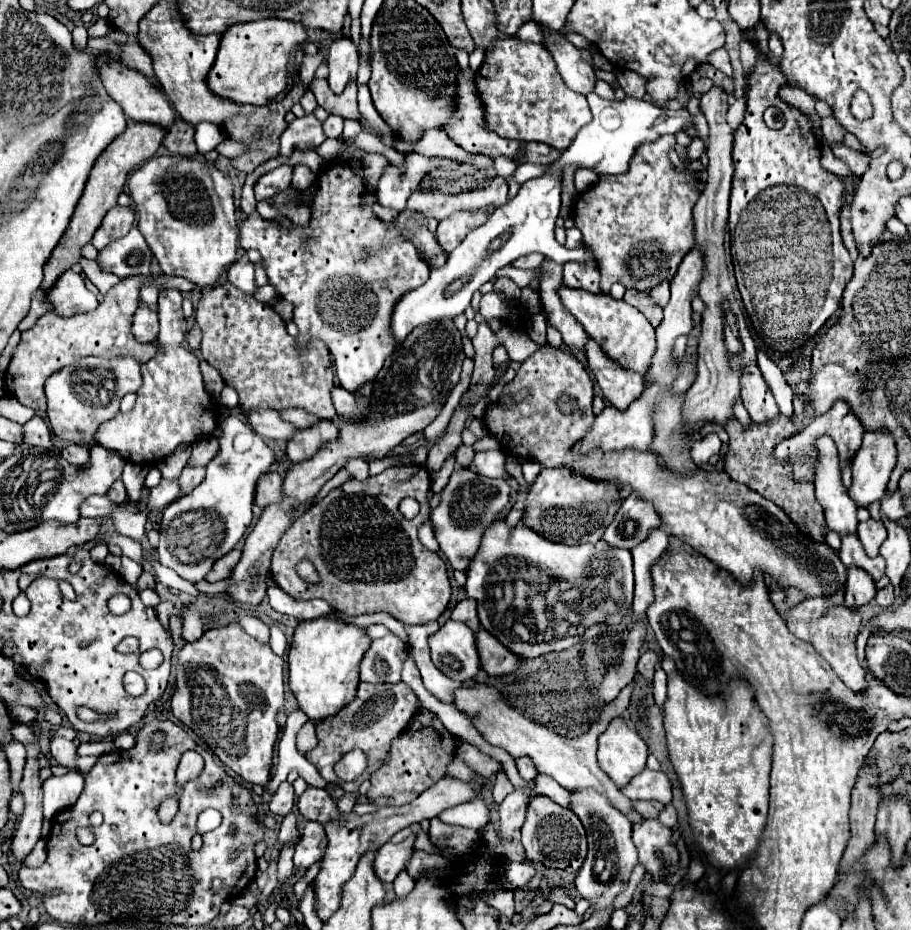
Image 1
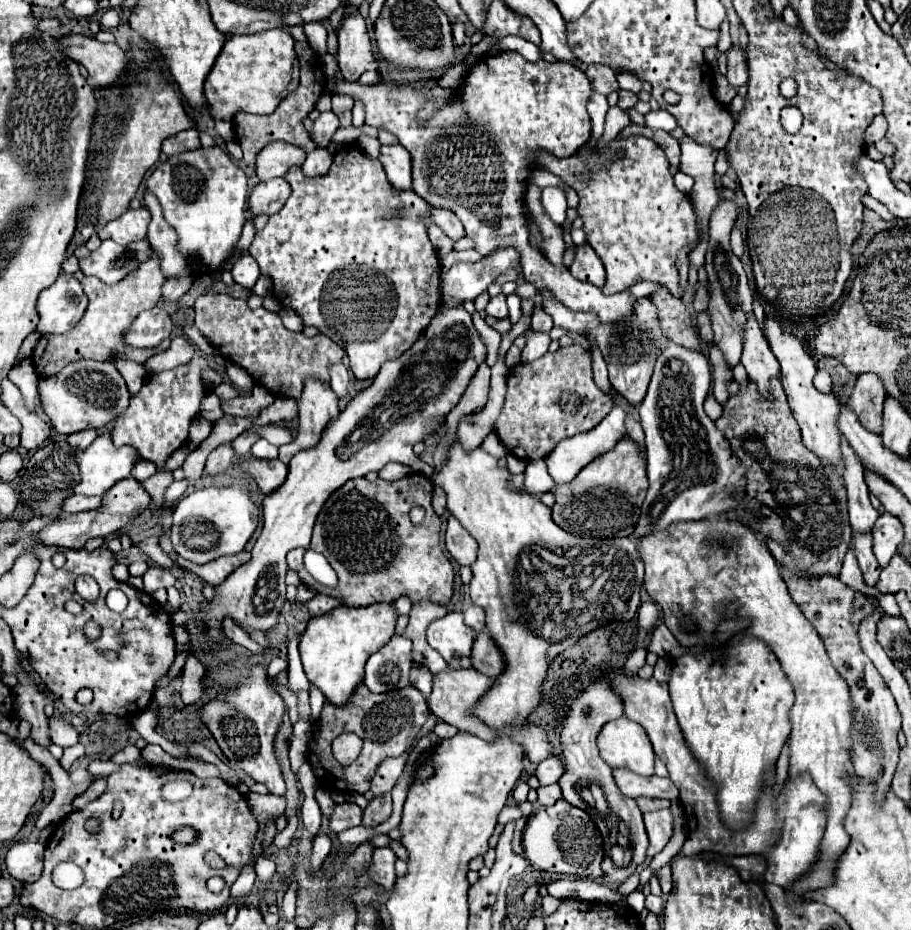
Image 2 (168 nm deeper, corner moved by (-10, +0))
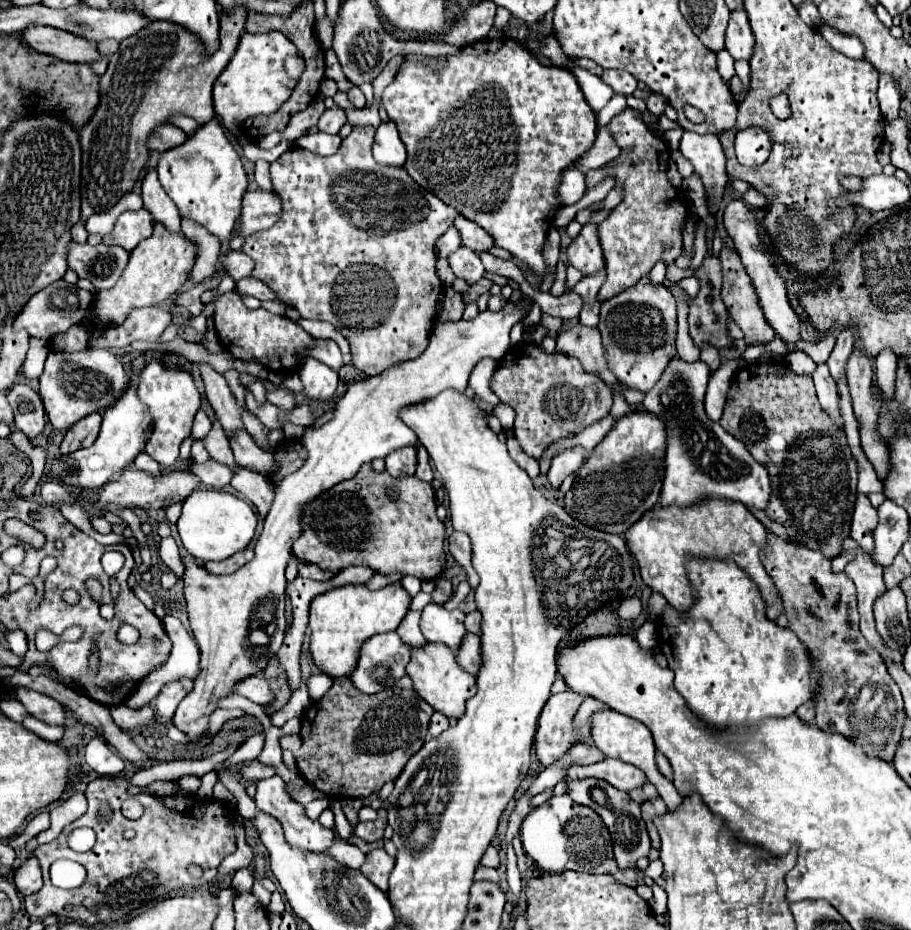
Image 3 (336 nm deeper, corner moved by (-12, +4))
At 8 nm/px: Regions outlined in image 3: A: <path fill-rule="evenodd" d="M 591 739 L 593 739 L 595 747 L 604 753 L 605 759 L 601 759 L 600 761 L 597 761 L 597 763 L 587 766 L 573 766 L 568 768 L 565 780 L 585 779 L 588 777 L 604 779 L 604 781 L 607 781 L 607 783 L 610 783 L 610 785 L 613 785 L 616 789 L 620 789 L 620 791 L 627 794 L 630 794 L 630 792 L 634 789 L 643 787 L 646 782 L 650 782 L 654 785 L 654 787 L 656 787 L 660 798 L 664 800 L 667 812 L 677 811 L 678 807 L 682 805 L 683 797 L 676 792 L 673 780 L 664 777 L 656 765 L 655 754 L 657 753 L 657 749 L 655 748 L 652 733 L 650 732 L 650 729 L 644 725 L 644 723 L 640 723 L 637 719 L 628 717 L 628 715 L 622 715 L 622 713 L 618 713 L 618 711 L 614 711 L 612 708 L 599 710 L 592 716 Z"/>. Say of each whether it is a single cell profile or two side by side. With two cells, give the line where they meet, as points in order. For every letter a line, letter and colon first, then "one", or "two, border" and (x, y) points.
A: two, border (605, 757), (610, 756), (630, 762), (642, 771), (648, 781)

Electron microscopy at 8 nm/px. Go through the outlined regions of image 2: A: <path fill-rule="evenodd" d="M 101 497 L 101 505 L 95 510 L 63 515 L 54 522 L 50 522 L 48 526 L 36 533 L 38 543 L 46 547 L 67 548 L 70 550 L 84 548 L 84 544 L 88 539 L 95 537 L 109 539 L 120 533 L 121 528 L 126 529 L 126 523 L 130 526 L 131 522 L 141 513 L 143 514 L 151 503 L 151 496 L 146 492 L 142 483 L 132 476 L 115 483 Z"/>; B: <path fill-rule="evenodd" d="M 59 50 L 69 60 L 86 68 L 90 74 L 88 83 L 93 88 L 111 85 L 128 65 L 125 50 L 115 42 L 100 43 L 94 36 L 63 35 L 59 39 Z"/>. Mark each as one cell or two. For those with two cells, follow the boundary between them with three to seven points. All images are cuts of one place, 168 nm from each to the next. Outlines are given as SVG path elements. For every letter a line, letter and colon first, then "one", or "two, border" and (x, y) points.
A: one
B: one

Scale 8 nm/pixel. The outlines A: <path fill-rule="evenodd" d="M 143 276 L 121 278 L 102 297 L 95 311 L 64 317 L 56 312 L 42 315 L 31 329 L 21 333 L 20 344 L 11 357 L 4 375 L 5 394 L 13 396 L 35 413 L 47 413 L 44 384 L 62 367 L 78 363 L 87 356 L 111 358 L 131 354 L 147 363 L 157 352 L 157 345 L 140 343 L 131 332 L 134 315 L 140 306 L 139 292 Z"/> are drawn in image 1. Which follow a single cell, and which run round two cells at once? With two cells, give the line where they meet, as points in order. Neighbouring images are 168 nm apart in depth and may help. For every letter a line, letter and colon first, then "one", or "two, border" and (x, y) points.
A: one

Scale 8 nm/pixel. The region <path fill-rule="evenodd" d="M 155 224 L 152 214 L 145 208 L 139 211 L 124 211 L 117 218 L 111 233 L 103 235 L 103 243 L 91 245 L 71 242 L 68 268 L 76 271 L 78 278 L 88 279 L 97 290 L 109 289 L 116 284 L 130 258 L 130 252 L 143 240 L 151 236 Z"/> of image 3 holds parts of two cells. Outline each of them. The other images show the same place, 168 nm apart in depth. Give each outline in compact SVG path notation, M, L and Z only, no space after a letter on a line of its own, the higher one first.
M145 208L124 211L117 218L111 233L103 235L103 243L109 246L118 245L132 252L143 239L151 236L154 224L152 214Z
M71 242L69 246L68 268L76 271L78 278L88 279L91 281L97 290L109 289L116 284L116 281L122 275L126 264L130 258L130 252L126 248L118 245L91 245L88 242L81 244Z

